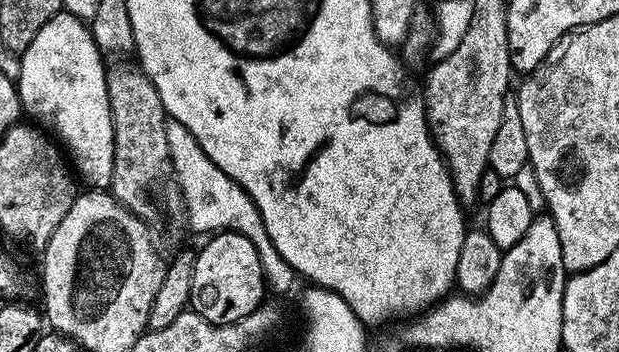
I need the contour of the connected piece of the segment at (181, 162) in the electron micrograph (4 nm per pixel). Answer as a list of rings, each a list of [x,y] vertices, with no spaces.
[[[169,120],[166,127],[166,143],[170,147],[172,170],[176,172],[176,182],[180,184],[180,194],[184,197],[184,212],[187,228],[197,229],[203,235],[215,235],[221,231],[246,235],[250,243],[258,251],[258,259],[262,263],[264,283],[269,290],[276,293],[288,293],[298,282],[298,275],[278,255],[278,247],[270,243],[270,235],[266,235],[266,223],[262,223],[260,212],[256,204],[246,195],[246,191],[226,171],[222,171],[198,147],[198,139],[182,127],[182,123]]]

